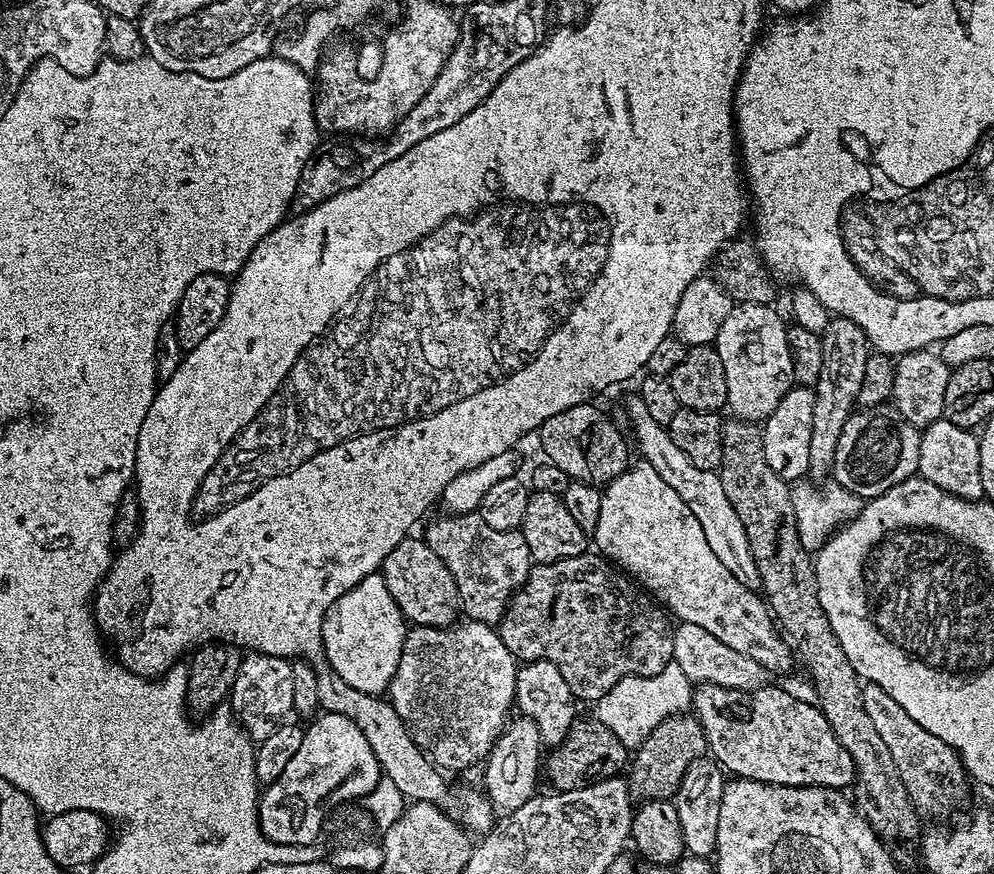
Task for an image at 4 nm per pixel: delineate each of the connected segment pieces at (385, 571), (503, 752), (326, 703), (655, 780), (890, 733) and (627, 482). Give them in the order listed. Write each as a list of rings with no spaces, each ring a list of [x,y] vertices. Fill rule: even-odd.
[[[409,536],[400,542],[383,560],[380,573],[395,604],[409,623],[444,628],[451,627],[459,619],[462,609],[454,576],[421,537]]]
[[[521,715],[519,719],[511,721],[512,729],[510,724],[486,760],[483,791],[492,803],[492,811],[497,817],[509,816],[514,814],[514,810],[526,806],[526,802],[530,802],[530,798],[537,795],[536,779],[542,776],[542,741],[538,734],[538,726],[526,715]]]
[[[318,662],[312,664],[316,676],[319,709],[342,714],[356,722],[358,728],[366,734],[366,740],[370,742],[380,762],[383,775],[398,786],[405,801],[425,800],[431,804],[444,802],[448,796],[448,784],[444,781],[445,773],[416,745],[402,718],[398,718],[398,710],[394,710],[391,701],[381,695],[368,695],[354,689],[339,677],[336,670],[328,668],[326,671],[325,665],[320,664]]]
[[[681,714],[658,722],[658,726],[654,726],[640,747],[635,749],[630,760],[630,771],[626,779],[633,801],[667,800],[675,797],[690,762],[701,759],[707,752],[706,734],[695,715]]]
[[[865,683],[863,690],[866,714],[870,714],[878,735],[882,742],[886,742],[890,755],[894,757],[894,766],[898,766],[898,775],[906,786],[912,807],[925,817],[954,811],[967,798],[968,784],[970,785],[968,771],[959,754],[946,746],[942,738],[937,738],[935,734],[930,734],[930,730],[918,726],[918,722],[914,722],[914,718],[910,718],[910,714],[906,714],[906,710],[902,710],[902,706],[898,706],[898,702],[894,702],[894,698],[890,698],[890,694],[882,690],[882,686]]]
[[[643,458],[637,459],[624,469],[621,476],[608,481],[600,494],[598,526],[594,533],[594,548],[599,555],[607,558],[617,569],[623,570],[641,589],[647,590],[661,605],[666,606],[681,624],[702,626],[714,634],[718,642],[726,642],[730,650],[754,658],[765,672],[788,672],[794,664],[794,654],[778,631],[774,617],[761,593],[752,591],[730,574],[721,559],[710,550],[701,523],[694,518],[693,511],[678,496],[677,491],[662,479],[661,475]]]

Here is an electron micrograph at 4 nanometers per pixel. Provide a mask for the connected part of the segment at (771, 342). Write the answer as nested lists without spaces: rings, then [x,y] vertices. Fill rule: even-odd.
[[[736,304],[722,322],[714,346],[726,370],[727,407],[741,420],[763,422],[793,387],[792,359],[788,345],[789,325],[775,307],[766,304]]]

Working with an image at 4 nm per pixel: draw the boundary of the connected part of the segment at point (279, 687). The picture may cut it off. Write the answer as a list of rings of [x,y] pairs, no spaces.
[[[252,652],[240,661],[238,678],[234,678],[234,686],[230,693],[230,707],[244,731],[255,743],[268,738],[280,723],[293,713],[294,670],[292,663],[291,659],[261,652]]]

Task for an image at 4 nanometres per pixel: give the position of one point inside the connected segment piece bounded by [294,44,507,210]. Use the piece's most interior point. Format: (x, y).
(339, 164)

